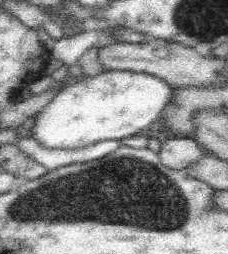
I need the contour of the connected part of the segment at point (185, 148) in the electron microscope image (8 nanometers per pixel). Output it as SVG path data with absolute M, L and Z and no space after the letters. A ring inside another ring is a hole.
M162 136L158 155L165 167L181 170L202 159L205 149L192 137Z

